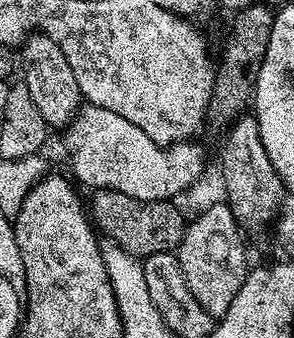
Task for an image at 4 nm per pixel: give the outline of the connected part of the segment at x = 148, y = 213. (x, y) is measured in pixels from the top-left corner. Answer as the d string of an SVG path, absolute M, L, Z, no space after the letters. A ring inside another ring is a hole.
M95 190L92 197L94 199L91 202L89 199L88 210L92 215L93 225L103 235L106 233L105 237L109 241L114 242L120 248L124 248L124 252L134 255L135 258L145 260L153 254L169 254L177 251L178 246L182 243L188 222L187 219L182 219L182 214L174 207L173 201L145 202L144 200L136 200L132 196L124 196L124 192L112 192L111 190Z

